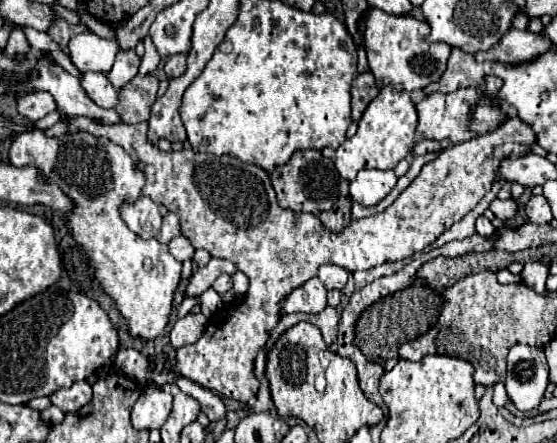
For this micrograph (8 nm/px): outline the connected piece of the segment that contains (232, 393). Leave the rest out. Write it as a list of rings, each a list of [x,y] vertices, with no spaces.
[[[69,117],[67,129],[69,133],[87,131],[93,137],[101,135],[121,145],[133,157],[133,163],[137,165],[137,169],[145,173],[147,183],[143,187],[143,195],[149,195],[153,201],[157,201],[159,205],[165,205],[171,213],[179,215],[181,235],[185,235],[195,249],[205,249],[211,253],[211,257],[233,261],[237,269],[249,277],[249,289],[243,297],[243,305],[223,309],[221,315],[209,319],[205,333],[201,335],[197,343],[185,345],[177,351],[179,375],[199,383],[205,389],[211,389],[213,393],[221,397],[231,397],[241,403],[247,403],[259,391],[259,381],[255,377],[255,357],[265,347],[269,333],[279,325],[281,301],[285,301],[285,297],[289,297],[293,289],[301,287],[305,281],[315,277],[317,269],[325,263],[339,265],[347,271],[359,271],[359,269],[373,269],[387,261],[401,261],[401,259],[413,257],[415,253],[421,253],[443,231],[447,231],[453,223],[457,223],[483,199],[483,195],[491,189],[497,177],[497,167],[503,157],[525,155],[529,153],[529,147],[535,141],[535,135],[527,123],[523,123],[519,117],[509,117],[495,131],[445,149],[435,161],[427,163],[421,169],[417,179],[383,213],[377,213],[365,219],[353,219],[343,231],[333,233],[321,225],[315,213],[303,213],[303,211],[295,213],[295,211],[279,207],[269,173],[257,165],[243,163],[229,155],[217,157],[211,153],[195,153],[193,149],[163,153],[159,147],[147,141],[147,135],[145,135],[147,123],[103,125],[89,117]]]

